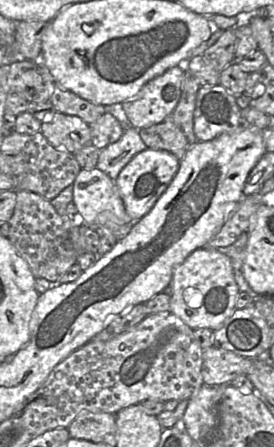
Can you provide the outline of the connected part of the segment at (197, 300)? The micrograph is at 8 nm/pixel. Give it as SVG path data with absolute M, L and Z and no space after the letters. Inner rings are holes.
M207 247L193 251L175 268L166 291L170 295L169 311L193 331L198 328L212 331L220 328L236 310L239 294L230 258L219 250Z

